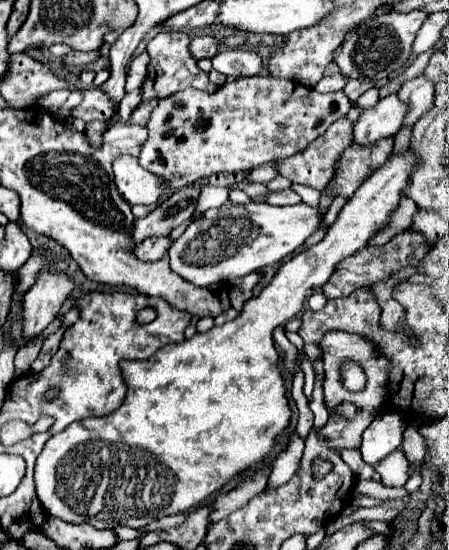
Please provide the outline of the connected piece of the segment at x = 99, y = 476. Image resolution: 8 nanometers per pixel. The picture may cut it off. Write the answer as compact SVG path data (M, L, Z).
M410 151L390 155L388 161L346 201L334 225L328 227L326 237L318 245L286 261L270 285L264 287L258 297L244 303L244 309L236 319L212 327L206 333L196 333L184 343L166 345L146 361L120 363L126 381L126 397L118 411L114 411L114 415L74 421L46 441L44 451L36 461L34 475L36 493L44 511L62 521L88 523L96 529L114 529L116 525L138 529L152 523L152 517L178 515L208 501L214 491L240 471L256 467L256 463L272 449L274 437L284 431L290 421L284 379L278 369L278 353L272 339L274 327L296 317L304 301L312 295L312 287L324 285L342 259L366 247L368 239L388 223L390 211L396 209L402 199L400 191L406 187L406 175L410 175L412 167L414 155L410 155Z

